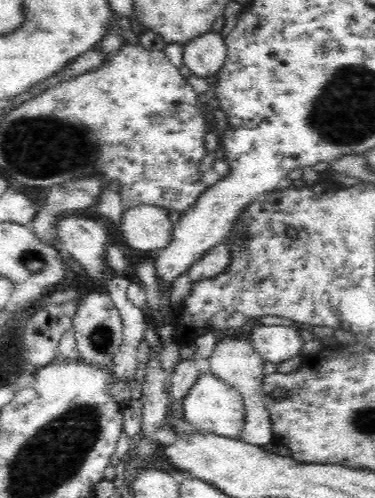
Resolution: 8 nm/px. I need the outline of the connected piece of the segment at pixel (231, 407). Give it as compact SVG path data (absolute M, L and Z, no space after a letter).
M212 371L202 373L196 379L182 403L175 410L202 433L238 439L245 425L246 413L242 395L232 385L214 376Z

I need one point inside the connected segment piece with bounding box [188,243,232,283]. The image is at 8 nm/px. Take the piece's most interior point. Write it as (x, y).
(217, 260)

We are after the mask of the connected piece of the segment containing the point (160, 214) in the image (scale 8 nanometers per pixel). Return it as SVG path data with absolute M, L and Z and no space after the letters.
M138 204L134 208L124 210L116 227L132 248L137 251L144 250L146 253L157 252L159 249L166 248L172 240L174 224L168 217L169 213L169 210L153 204Z

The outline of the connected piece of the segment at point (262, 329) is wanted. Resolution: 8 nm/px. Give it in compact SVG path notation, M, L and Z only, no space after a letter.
M261 324L253 327L249 340L265 362L280 364L294 356L303 356L304 341L296 327Z

